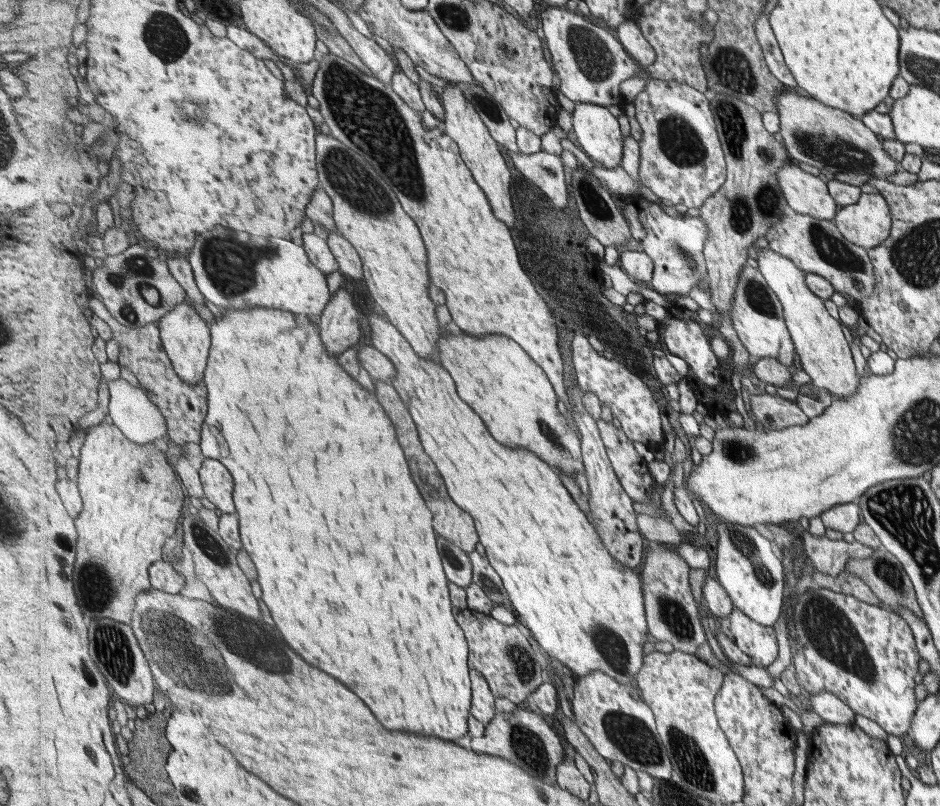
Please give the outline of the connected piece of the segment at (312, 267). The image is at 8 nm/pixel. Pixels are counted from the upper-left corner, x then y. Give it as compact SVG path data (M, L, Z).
M212 228L197 237L197 244L189 252L194 275L201 292L220 310L267 307L302 315L320 316L332 300L327 273L317 268L304 245L298 246L291 239L253 236L232 228Z

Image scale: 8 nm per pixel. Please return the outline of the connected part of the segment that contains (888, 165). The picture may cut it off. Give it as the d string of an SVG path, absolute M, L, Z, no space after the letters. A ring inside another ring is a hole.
M786 89L778 96L779 114L781 117L781 131L783 143L788 148L793 162L805 162L815 166L826 175L834 177L839 173L857 173L866 174L868 178L874 177L884 179L893 174L896 170L902 170L901 164L894 161L882 147L882 141L879 135L875 134L865 126L860 117L854 117L851 113L840 108L831 107L823 104L821 101L811 96L809 98L801 96L801 92Z

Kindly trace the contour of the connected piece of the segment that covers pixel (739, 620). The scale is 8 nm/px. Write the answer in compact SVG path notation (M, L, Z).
M737 608L729 617L717 618L717 625L743 652L765 667L778 659L781 650L775 627L759 624Z

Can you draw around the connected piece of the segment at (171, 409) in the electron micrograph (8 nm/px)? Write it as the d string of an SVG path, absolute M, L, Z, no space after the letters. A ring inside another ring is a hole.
M97 298L89 299L89 309L97 319L104 321L111 332L112 340L118 344L118 364L131 369L148 392L149 400L165 415L169 438L176 446L189 442L201 444L201 432L208 418L208 389L205 381L200 387L185 382L173 367L168 352L164 350L158 323L146 324L142 328L124 328L107 311L105 304Z

